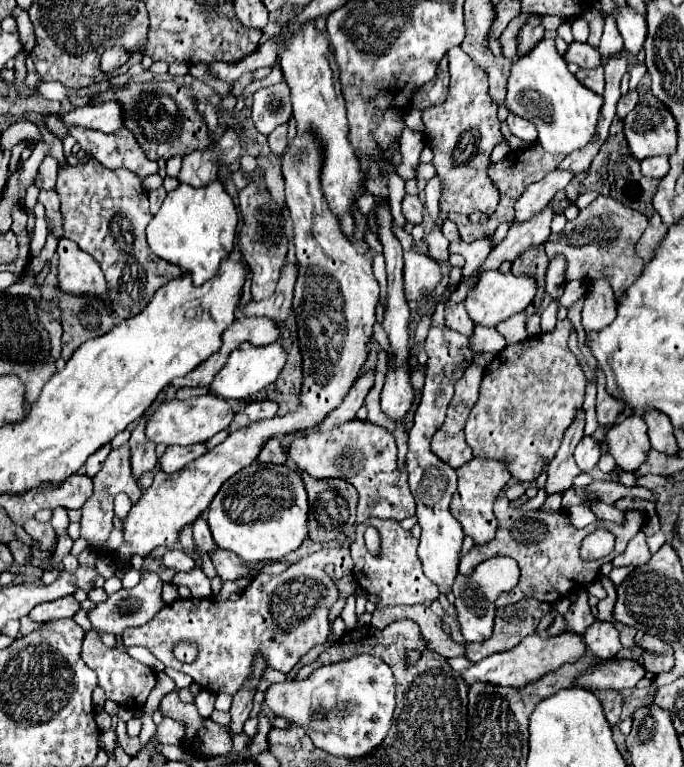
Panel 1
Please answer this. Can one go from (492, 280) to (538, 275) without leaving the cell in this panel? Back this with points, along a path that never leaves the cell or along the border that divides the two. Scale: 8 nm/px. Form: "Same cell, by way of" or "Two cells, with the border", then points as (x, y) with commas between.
Two cells, with the border (511, 272), (516, 276), (530, 277), (536, 283), (536, 295), (534, 296), (533, 302), (523, 312)

